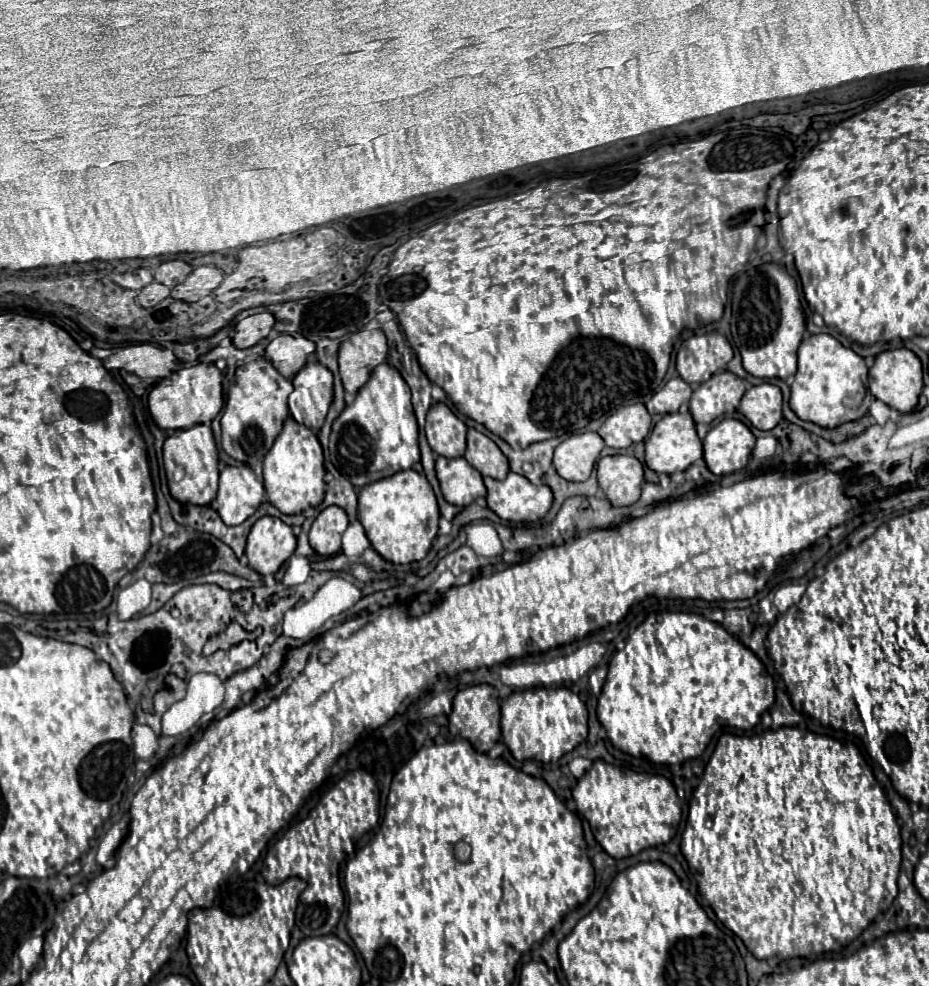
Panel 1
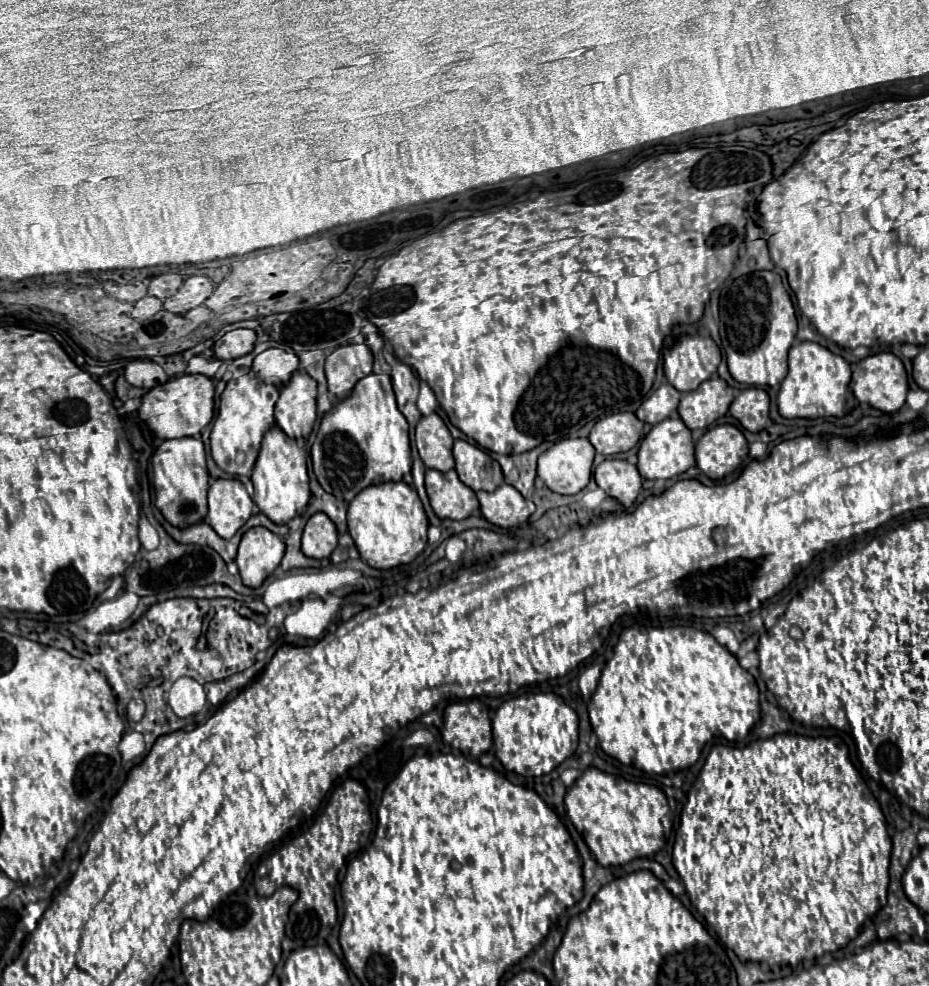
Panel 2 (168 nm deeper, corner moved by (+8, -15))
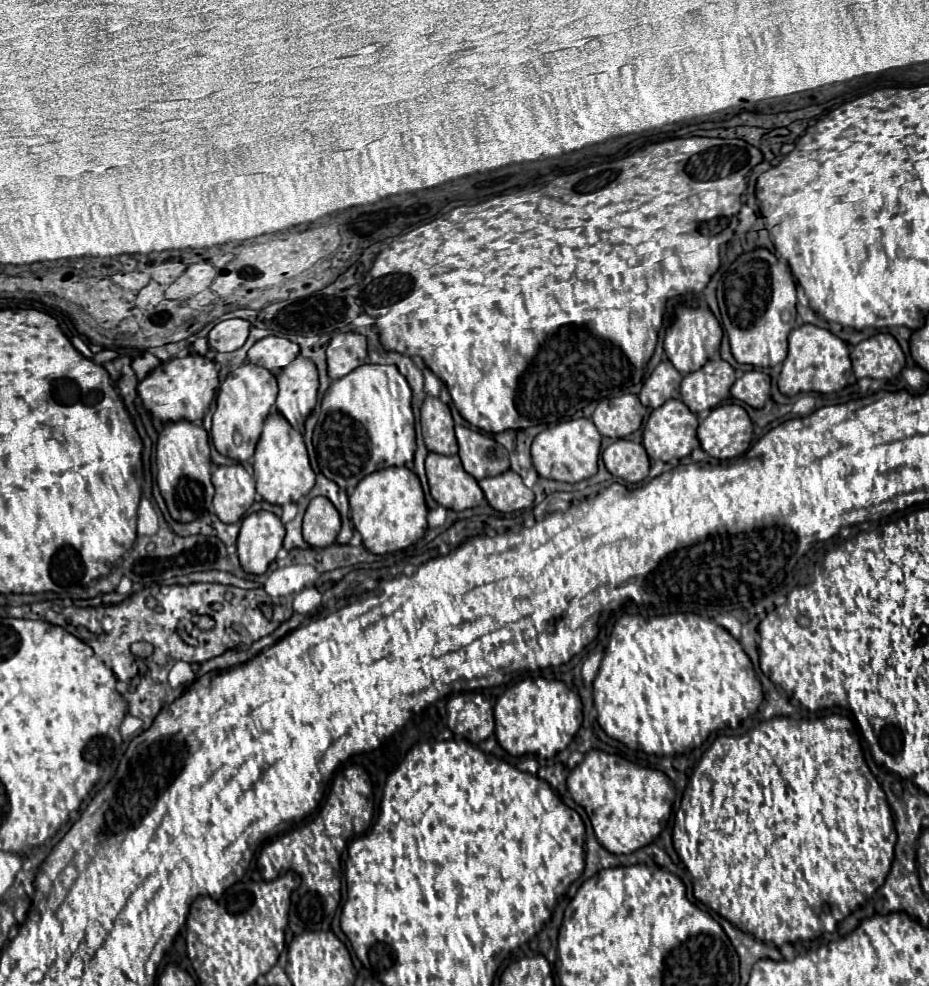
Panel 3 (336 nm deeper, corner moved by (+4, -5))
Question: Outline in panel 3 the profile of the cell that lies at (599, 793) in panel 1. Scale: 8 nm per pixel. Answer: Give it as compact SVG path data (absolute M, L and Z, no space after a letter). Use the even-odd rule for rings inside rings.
M591 750L567 776L567 788L593 824L599 842L613 854L631 854L651 844L671 814L673 788L669 778L651 768L637 766L603 750Z

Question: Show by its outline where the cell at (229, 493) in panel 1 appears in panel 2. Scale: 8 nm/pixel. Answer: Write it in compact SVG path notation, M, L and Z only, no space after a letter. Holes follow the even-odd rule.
M233 478L213 480L209 486L209 524L221 538L233 538L235 532L249 520L253 500L245 486Z

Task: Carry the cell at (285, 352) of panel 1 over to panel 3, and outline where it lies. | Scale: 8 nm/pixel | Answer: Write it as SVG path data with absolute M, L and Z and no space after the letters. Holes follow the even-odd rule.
M265 336L249 348L247 358L251 364L265 366L267 370L277 372L279 368L291 364L293 358L297 358L297 354L299 354L299 346L293 344L291 340L279 336Z

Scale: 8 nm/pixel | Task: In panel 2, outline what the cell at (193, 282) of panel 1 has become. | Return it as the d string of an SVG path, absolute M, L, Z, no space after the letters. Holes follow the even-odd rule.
M189 276L179 288L179 292L165 300L163 308L173 314L185 314L191 308L201 306L213 294L213 290L215 286L207 276Z

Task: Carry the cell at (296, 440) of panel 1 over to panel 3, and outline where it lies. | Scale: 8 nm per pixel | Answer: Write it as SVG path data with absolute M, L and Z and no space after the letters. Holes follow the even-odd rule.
M275 410L265 420L253 460L255 460L253 470L257 480L257 492L269 504L283 506L289 502L297 502L301 496L309 494L309 490L315 484L315 474L309 466L309 456L303 435L293 426L289 426L289 422L285 422L285 418L281 418L281 414Z

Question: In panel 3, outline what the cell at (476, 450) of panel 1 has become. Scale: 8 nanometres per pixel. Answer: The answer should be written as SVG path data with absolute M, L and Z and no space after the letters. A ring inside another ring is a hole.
M455 426L455 436L459 442L459 458L463 468L475 480L509 470L509 452L495 442L495 438L465 426Z

